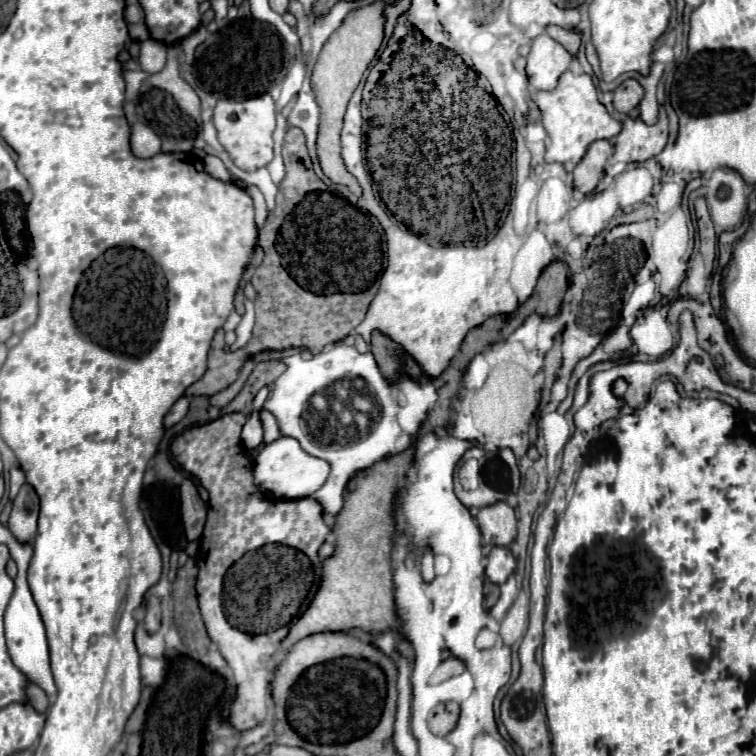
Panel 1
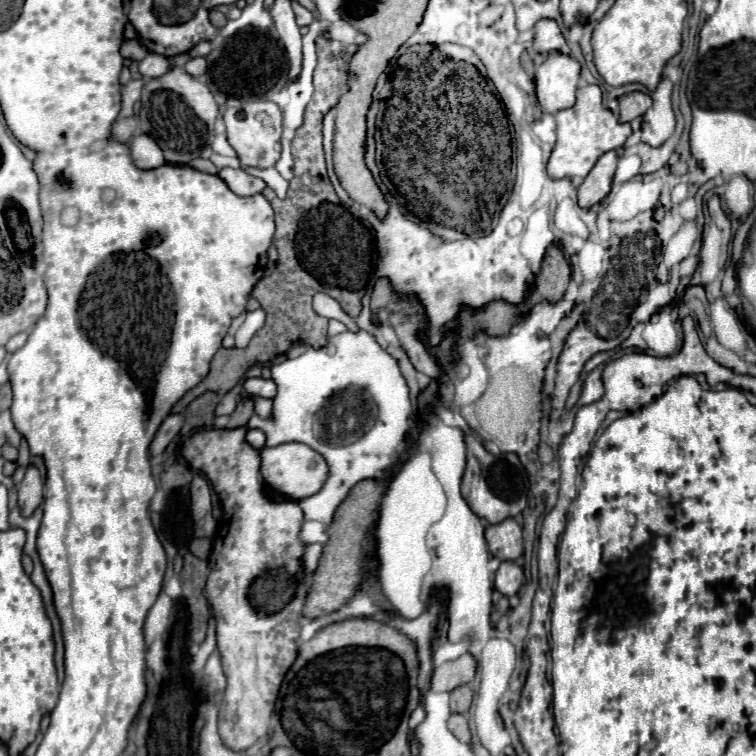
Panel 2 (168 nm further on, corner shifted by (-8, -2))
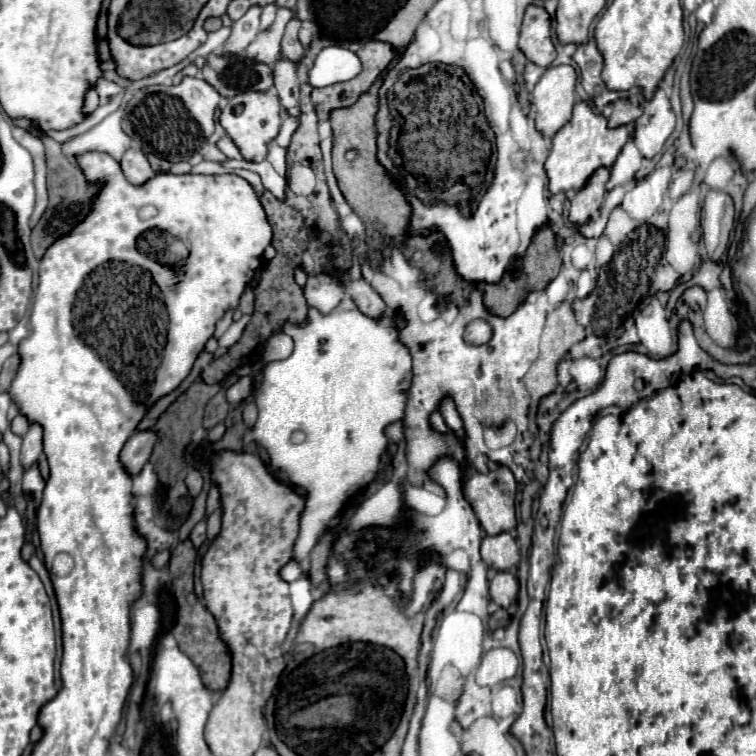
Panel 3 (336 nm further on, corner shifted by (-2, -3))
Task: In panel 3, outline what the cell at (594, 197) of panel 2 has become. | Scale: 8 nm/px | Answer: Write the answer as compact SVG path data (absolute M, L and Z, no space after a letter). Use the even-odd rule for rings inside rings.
M600 167L590 175L586 185L572 199L572 205L570 205L570 221L572 223L582 225L582 223L586 223L590 219L590 215L596 209L600 209L600 205L602 205L602 201L606 197L608 177L610 177L608 167Z

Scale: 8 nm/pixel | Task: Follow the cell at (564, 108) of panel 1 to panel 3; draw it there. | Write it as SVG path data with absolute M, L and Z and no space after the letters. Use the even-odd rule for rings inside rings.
M578 101L574 105L572 119L552 137L552 151L544 165L548 181L550 181L550 193L580 189L598 167L602 165L610 167L616 161L628 137L630 137L630 131L626 125L608 129L604 115L594 113L594 109L586 101Z

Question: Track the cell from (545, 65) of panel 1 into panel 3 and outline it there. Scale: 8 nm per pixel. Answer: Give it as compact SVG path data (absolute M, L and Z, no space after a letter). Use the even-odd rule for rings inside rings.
M570 65L548 67L532 89L532 103L538 109L536 129L544 137L552 137L572 117L576 103L576 71Z

